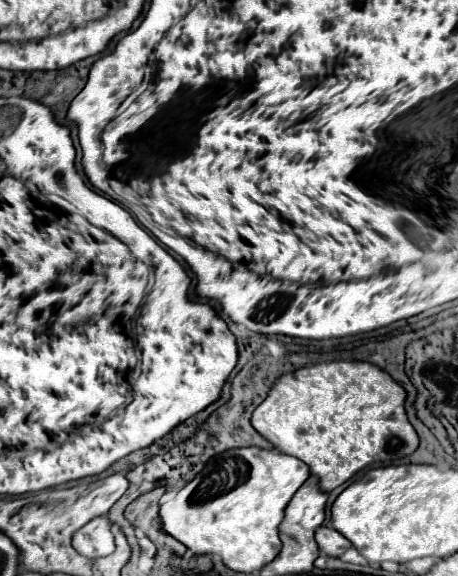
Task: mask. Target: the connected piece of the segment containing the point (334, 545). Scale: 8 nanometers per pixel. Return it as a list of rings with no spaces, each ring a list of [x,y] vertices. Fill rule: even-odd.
[[[320,527],[316,531],[316,543],[318,543],[320,551],[330,557],[340,557],[346,549],[352,547],[352,543],[342,533],[338,533],[336,529],[330,529],[330,527]]]

